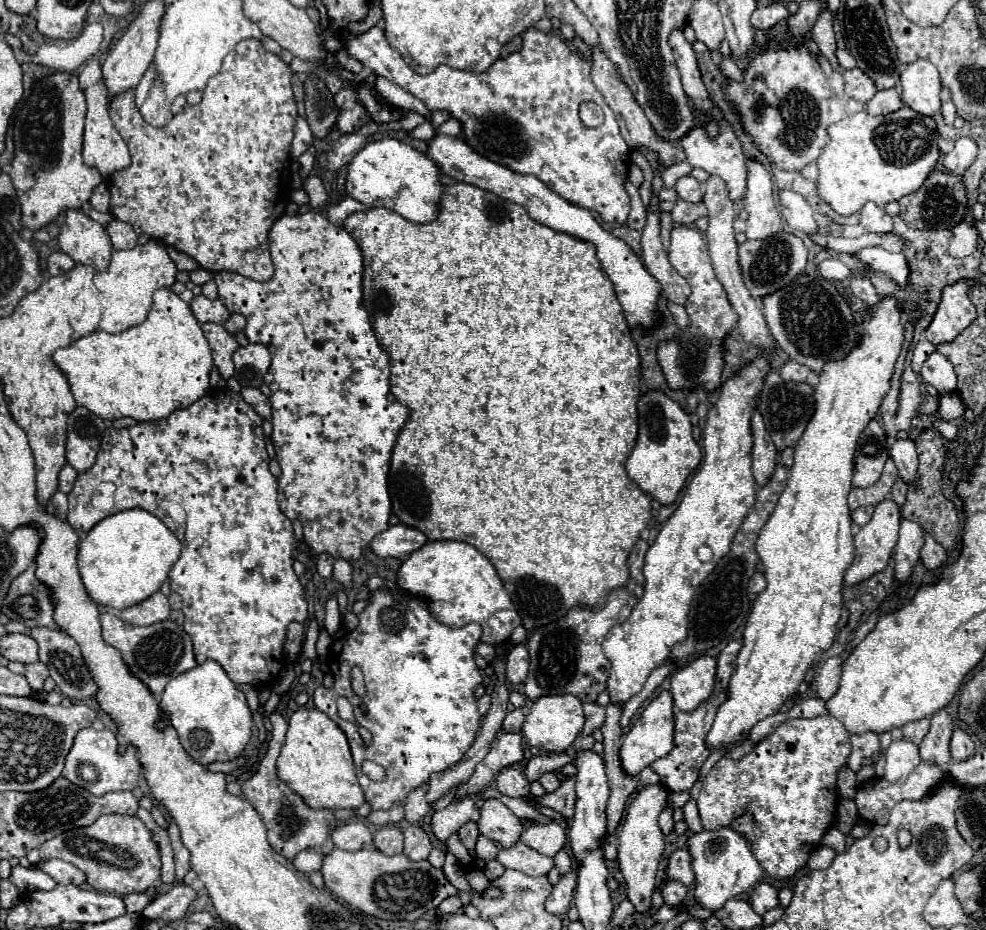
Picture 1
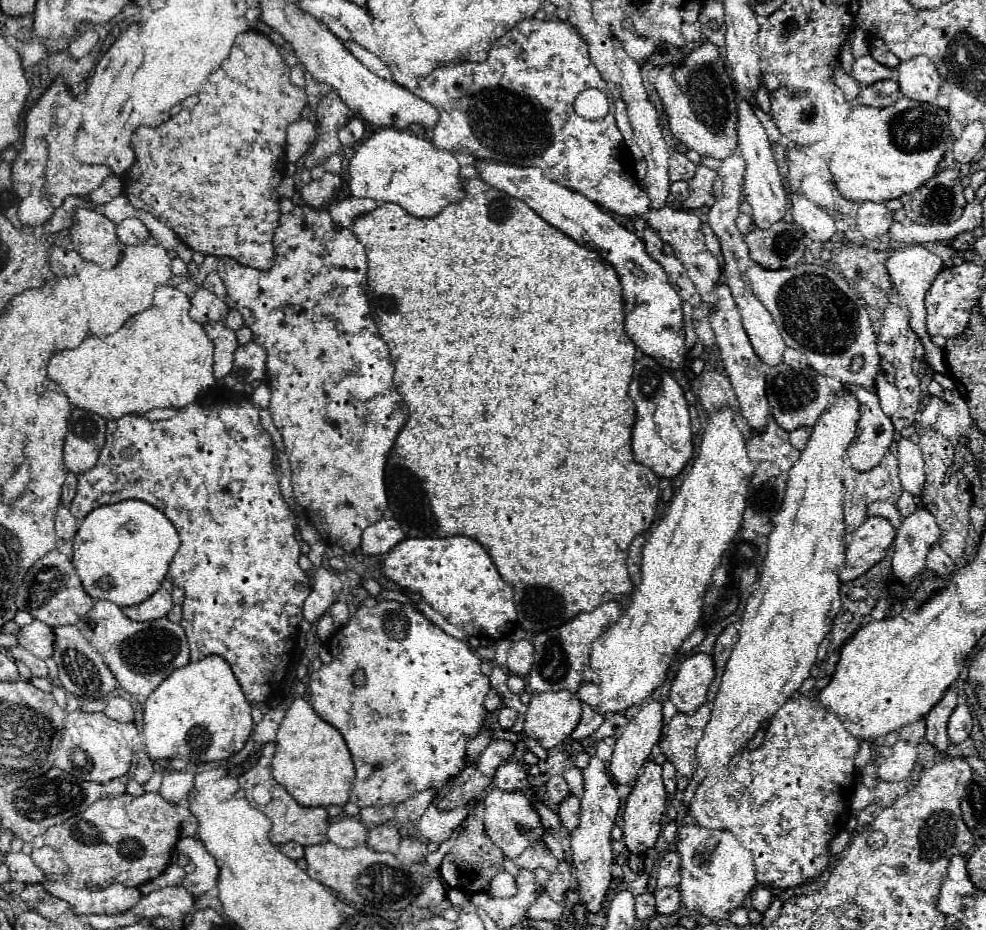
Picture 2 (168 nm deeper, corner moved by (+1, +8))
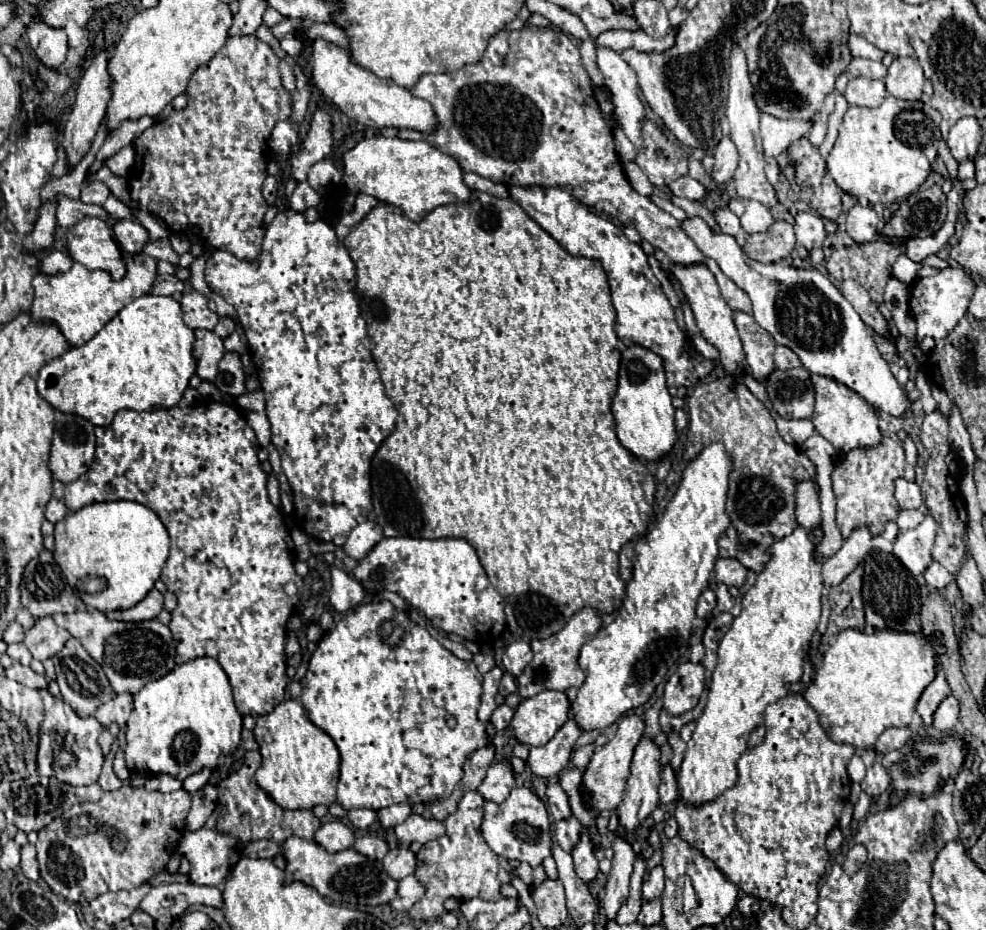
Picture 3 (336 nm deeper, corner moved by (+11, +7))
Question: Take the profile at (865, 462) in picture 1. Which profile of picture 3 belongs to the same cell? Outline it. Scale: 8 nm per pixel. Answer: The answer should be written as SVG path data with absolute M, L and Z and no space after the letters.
M811 375L811 381L815 389L815 409L817 409L817 415L813 413L811 421L817 433L833 443L837 453L847 453L849 449L855 447L873 447L881 441L881 431L877 427L877 411L873 405L869 405L861 395L857 395L853 389L835 379Z

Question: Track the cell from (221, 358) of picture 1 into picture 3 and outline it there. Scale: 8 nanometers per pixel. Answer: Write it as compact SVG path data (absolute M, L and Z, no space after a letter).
M195 331L193 357L197 361L197 375L202 380L214 381L219 373L218 363L223 357L223 341L213 331Z

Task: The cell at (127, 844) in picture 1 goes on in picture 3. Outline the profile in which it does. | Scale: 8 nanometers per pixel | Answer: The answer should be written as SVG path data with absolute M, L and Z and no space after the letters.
M123 785L117 791L107 791L95 803L75 805L39 831L37 861L41 867L41 877L57 895L63 893L65 885L67 887L79 885L81 899L85 901L93 901L95 897L107 891L115 893L121 889L135 889L159 873L159 861L161 861L161 871L167 867L169 857L175 853L175 847L183 837L189 807L191 807L191 795L185 789L173 793L157 793L157 791L145 791L143 787L135 789L129 785Z

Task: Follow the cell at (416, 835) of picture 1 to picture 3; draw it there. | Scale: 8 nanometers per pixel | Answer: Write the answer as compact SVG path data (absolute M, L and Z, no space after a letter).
M407 843L399 845L397 849L391 849L385 859L383 859L383 871L391 877L391 879L397 879L401 881L403 877L407 875L413 875L415 873L415 853L411 853L407 849Z

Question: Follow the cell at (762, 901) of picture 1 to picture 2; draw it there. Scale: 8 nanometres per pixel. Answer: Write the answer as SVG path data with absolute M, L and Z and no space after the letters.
M757 884L751 892L751 904L762 914L769 908L773 900L771 890L765 884Z

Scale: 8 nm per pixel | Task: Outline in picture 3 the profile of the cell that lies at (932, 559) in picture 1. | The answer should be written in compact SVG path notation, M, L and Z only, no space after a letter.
M933 561L933 565L923 573L923 577L925 577L925 581L927 581L927 585L931 585L931 587L935 587L935 589L943 589L943 587L947 587L955 577L941 565L941 563L937 563L937 561Z

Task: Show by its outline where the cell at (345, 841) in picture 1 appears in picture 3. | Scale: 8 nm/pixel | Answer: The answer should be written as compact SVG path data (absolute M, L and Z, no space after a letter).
M329 821L315 831L315 843L319 843L327 853L351 849L353 841L355 835L343 821Z

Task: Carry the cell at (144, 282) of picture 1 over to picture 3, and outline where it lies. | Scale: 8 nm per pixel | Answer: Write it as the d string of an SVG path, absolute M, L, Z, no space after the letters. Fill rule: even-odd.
M145 253L127 255L127 275L121 281L113 281L105 271L89 271L81 263L74 261L73 267L63 275L38 273L33 279L35 299L31 305L31 321L57 325L69 345L85 345L101 327L113 319L127 303L147 295L157 277L157 261ZM47 297L47 301L45 301Z

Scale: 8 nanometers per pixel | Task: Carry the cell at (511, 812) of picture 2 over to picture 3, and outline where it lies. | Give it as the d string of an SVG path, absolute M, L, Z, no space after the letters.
M515 787L511 795L501 803L485 803L485 817L483 817L483 837L487 845L505 859L517 859L527 861L531 867L537 867L543 863L545 857L551 857L551 827L547 817L545 803L527 787Z

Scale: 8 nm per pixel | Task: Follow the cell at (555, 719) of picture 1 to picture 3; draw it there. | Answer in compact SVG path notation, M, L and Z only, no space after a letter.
M541 691L539 695L519 703L511 727L521 743L541 747L569 719L569 711L571 703L565 693Z

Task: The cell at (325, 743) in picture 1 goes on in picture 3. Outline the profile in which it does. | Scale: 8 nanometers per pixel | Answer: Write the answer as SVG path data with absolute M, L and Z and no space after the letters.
M287 699L277 705L277 709L269 715L263 715L257 719L257 725L253 729L255 741L259 743L259 753L263 757L263 765L255 773L255 783L283 809L313 809L315 805L331 805L335 803L337 793L337 781L339 781L339 751L333 743L333 739L317 729L309 717L305 715L305 709L299 701Z

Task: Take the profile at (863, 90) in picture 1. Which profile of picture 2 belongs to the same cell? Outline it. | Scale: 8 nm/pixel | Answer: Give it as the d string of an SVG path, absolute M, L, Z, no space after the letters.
M869 54L865 56L859 56L853 66L851 66L851 76L861 84L861 86L871 86L873 82L877 80L885 80L885 78L891 78L893 76L893 70L883 66L883 64L877 64Z

